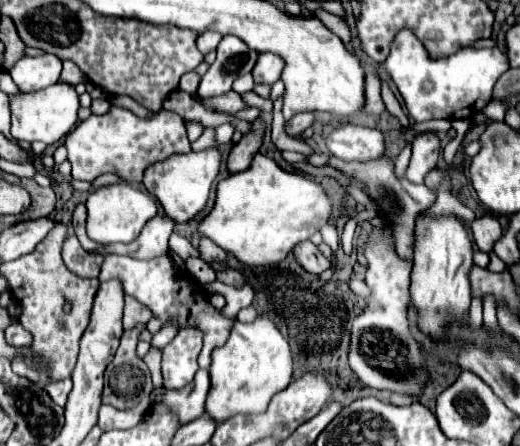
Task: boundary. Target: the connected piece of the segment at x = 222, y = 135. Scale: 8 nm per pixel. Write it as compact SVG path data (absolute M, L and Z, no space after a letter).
M227 122L227 124L221 124L221 126L215 128L215 140L217 140L219 144L229 144L233 132L235 132L235 126L233 126L233 124L229 124L229 122Z

